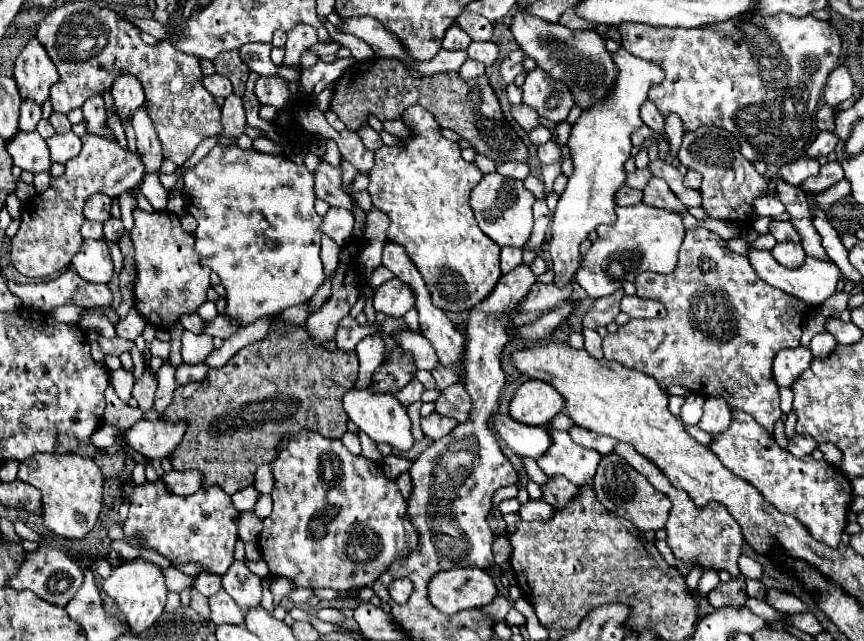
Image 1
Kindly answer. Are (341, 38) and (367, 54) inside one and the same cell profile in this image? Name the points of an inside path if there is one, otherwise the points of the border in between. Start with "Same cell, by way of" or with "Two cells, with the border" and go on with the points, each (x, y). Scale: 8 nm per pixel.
Same cell, by way of (355, 45)

